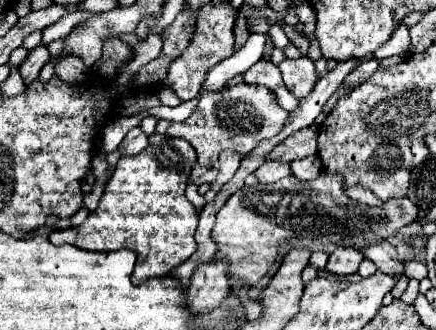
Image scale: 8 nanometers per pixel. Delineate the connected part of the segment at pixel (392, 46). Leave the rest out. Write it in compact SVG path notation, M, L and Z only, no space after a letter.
M401 25L401 27L397 27L393 37L385 45L377 47L377 51L373 55L377 59L385 59L391 55L403 55L403 53L407 53L407 49L409 49L409 27Z

